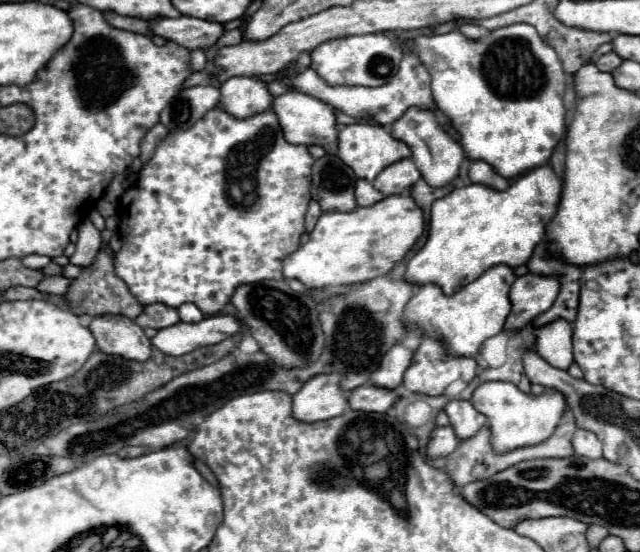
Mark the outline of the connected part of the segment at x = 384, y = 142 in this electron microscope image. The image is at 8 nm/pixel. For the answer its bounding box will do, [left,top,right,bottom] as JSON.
[339,123,411,181]

